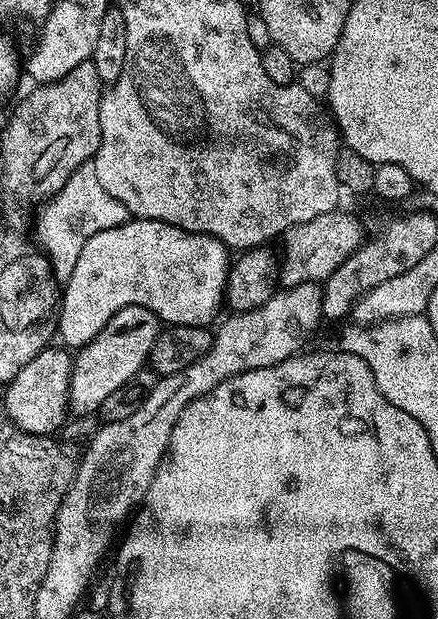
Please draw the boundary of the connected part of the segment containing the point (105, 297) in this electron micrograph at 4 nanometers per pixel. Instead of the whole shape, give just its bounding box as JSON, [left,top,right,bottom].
[57,217,232,351]

